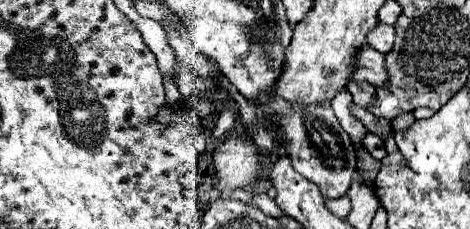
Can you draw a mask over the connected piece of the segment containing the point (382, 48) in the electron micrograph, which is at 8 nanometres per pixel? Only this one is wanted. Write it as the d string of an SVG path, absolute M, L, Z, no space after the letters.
M376 23L376 27L366 33L366 43L376 51L386 53L394 43L394 29L386 23Z

